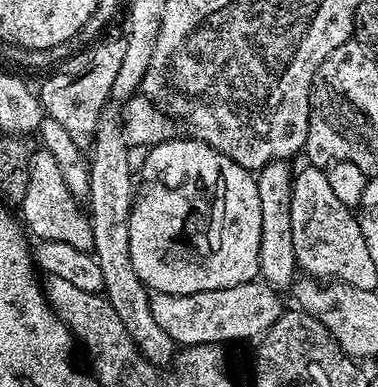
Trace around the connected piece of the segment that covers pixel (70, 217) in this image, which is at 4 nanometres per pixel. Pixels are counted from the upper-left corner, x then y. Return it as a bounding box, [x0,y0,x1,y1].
[18,148,94,249]

